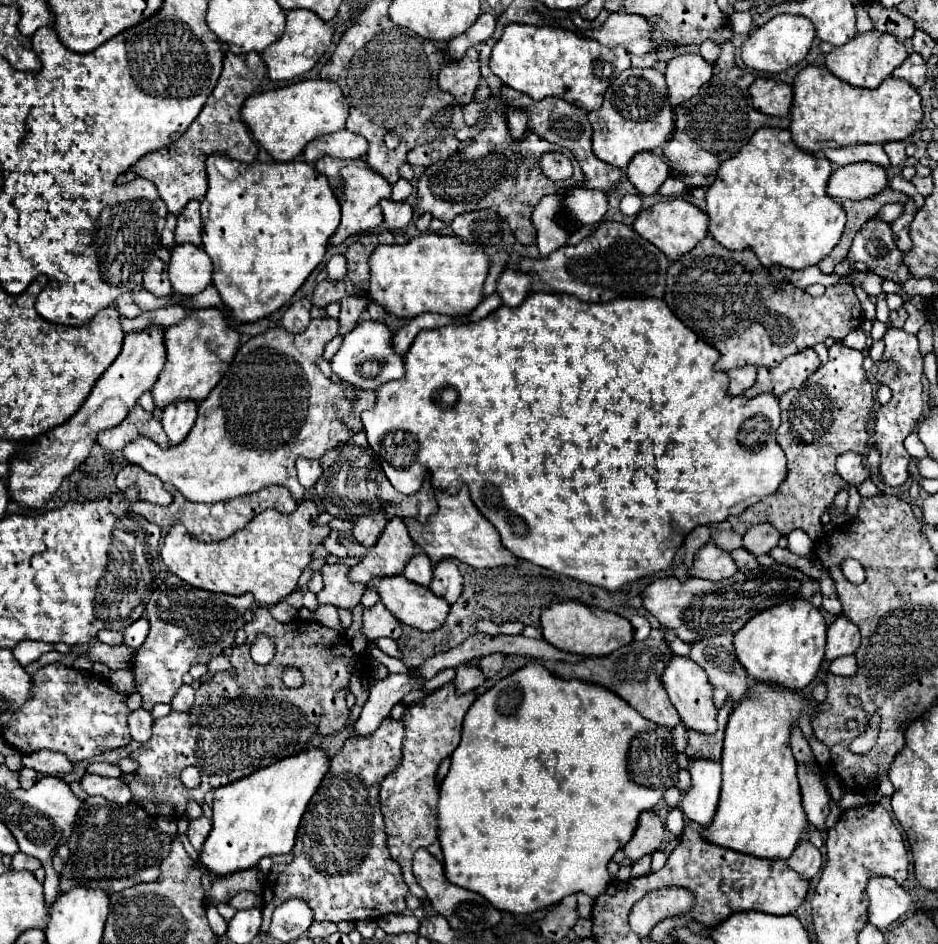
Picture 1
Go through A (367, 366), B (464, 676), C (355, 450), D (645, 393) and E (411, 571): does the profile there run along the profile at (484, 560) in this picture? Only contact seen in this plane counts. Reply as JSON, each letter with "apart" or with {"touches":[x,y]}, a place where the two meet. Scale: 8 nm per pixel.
{"A":"apart","B":"apart","C":{"touches":[429,516]},"D":{"touches":[489,521]},"E":{"touches":[429,559]}}

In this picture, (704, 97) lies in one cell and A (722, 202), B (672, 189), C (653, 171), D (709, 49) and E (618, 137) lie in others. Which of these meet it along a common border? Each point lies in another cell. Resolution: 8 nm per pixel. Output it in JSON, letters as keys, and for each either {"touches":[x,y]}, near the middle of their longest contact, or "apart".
{"A":{"touches":[734,155]},"B":{"touches":[681,179]},"C":{"touches":[666,162]},"D":{"touches":[718,55]},"E":{"touches":[673,128]}}

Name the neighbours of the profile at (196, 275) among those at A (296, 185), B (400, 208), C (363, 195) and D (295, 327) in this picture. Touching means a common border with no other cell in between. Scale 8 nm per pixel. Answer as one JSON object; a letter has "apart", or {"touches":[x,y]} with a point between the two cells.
{"A":{"touches":[211,262]},"B":"apart","C":"apart","D":"apart"}

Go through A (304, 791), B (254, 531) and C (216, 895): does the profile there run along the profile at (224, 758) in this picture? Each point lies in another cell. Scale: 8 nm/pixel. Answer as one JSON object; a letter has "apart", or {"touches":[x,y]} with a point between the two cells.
{"A":{"touches":[261,768]},"B":{"touches":[262,605]},"C":"apart"}

